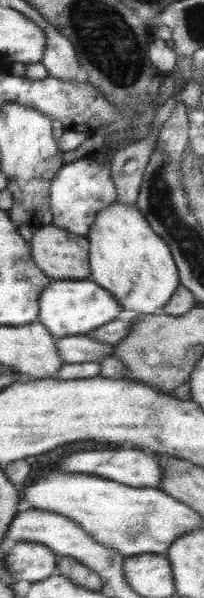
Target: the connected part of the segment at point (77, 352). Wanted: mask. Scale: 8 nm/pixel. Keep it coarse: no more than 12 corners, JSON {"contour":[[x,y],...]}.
{"contour":[[89,333],[57,339],[63,364],[94,363],[114,344]]}

